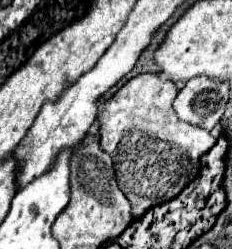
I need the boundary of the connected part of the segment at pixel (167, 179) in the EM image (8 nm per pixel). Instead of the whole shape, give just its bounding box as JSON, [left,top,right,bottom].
[97,73,215,219]

